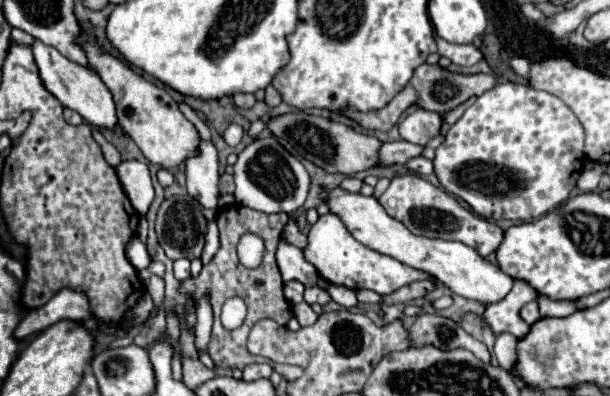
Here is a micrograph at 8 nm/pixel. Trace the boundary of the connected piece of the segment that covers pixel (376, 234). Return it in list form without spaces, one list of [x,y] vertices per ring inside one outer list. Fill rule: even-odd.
[[[337,186],[331,190],[325,190],[325,202],[329,206],[329,212],[335,214],[345,224],[345,228],[351,232],[355,240],[359,240],[361,244],[369,246],[371,250],[379,254],[387,254],[407,266],[433,274],[441,284],[445,284],[457,296],[489,306],[489,304],[501,302],[513,286],[511,276],[507,276],[499,266],[481,258],[473,248],[461,242],[413,236],[399,220],[393,220],[373,196],[367,198],[363,194],[353,194]]]

